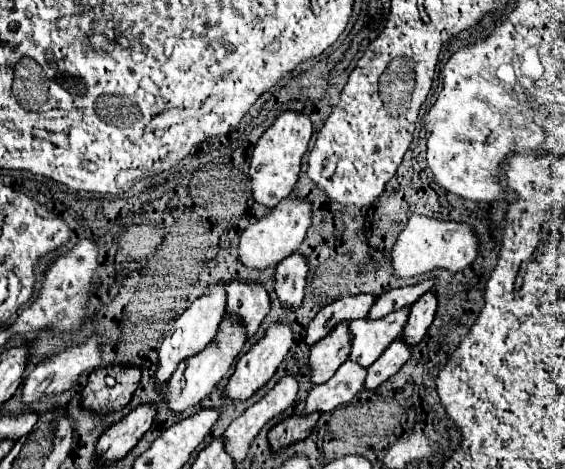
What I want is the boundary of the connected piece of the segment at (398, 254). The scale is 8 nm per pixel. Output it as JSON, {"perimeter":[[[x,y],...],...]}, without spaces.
{"perimeter":[[[413,215],[409,217],[405,229],[401,231],[391,249],[393,275],[405,279],[405,277],[431,273],[435,269],[447,269],[449,273],[457,273],[465,269],[469,263],[473,263],[473,259],[477,257],[477,249],[479,249],[479,239],[467,225]]]}

